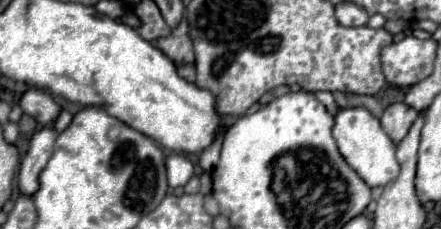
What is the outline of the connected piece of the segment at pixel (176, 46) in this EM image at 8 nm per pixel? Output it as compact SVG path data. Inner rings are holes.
M186 19L180 21L180 25L164 39L156 41L156 47L170 59L174 65L186 65L194 63L194 51L192 51L192 39L188 35L188 23Z

